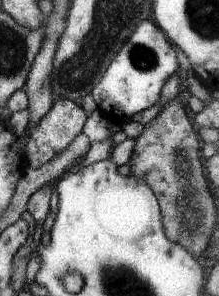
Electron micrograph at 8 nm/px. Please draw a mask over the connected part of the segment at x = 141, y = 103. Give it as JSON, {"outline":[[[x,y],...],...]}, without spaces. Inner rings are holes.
{"outline":[[[142,20],[116,52],[104,70],[100,81],[91,89],[97,108],[110,121],[123,123],[134,113],[140,113],[158,101],[160,89],[170,75],[180,69],[172,45],[164,39],[162,30],[150,20]]]}

